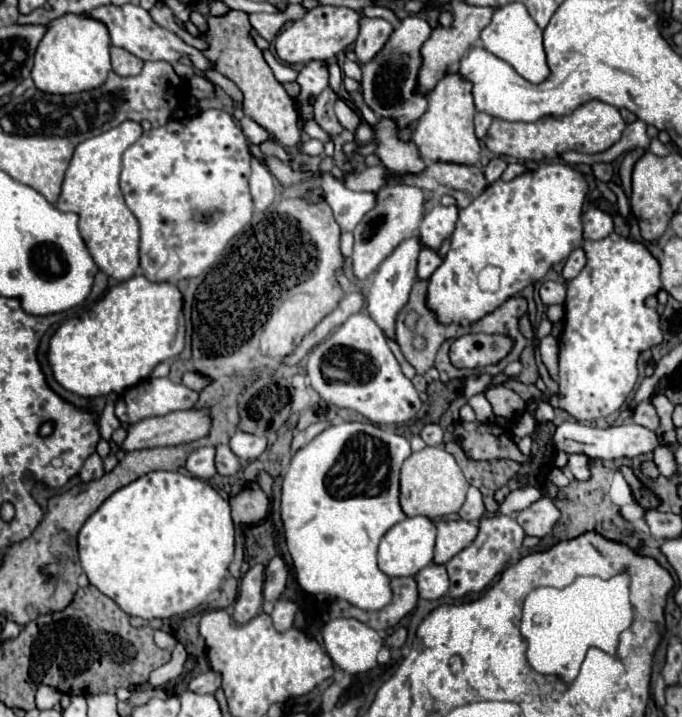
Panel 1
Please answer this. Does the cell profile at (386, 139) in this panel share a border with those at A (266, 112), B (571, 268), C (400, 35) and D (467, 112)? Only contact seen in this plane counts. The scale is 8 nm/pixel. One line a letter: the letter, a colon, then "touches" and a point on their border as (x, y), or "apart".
A: apart
B: apart
C: touches (395, 122)
D: touches (417, 147)

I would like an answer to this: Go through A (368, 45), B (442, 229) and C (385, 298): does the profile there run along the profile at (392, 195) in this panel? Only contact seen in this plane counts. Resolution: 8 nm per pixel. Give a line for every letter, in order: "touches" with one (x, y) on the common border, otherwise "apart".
A: apart
B: touches (421, 220)
C: touches (381, 262)

